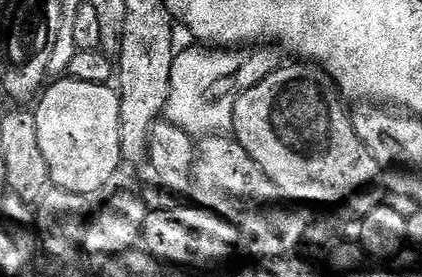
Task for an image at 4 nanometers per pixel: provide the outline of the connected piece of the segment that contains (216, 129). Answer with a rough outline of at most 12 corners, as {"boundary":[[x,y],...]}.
{"boundary":[[267,43],[180,48],[165,117],[234,126],[239,96],[279,68]]}

